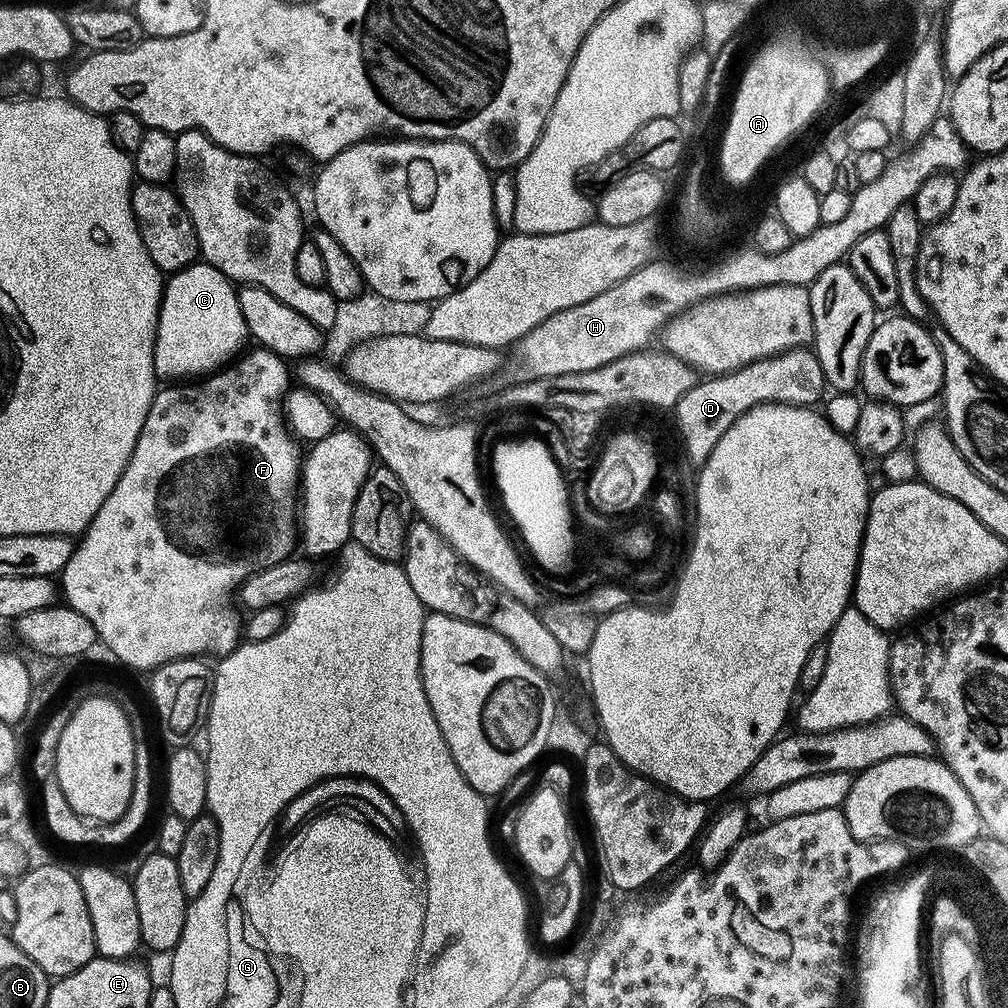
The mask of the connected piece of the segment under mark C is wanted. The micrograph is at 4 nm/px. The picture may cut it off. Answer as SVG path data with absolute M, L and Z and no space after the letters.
M207 262L191 264L167 277L154 346L157 377L165 376L168 382L183 381L183 376L203 378L225 367L245 347L248 327L238 306L237 291L233 281Z

